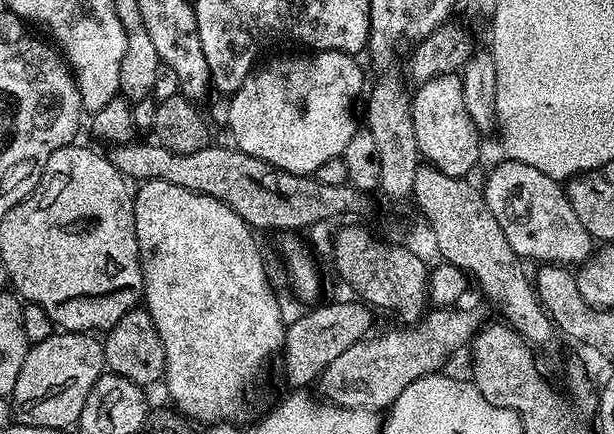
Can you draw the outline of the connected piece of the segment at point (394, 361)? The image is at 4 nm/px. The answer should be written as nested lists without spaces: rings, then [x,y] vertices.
[[[435,309],[420,321],[397,329],[401,331],[374,334],[351,345],[351,349],[335,357],[335,361],[321,371],[315,384],[316,390],[321,390],[320,398],[337,407],[384,412],[411,381],[440,372],[445,359],[451,358],[460,347],[465,349],[472,344],[473,336],[483,326],[481,315],[477,311],[457,310],[461,309]]]

